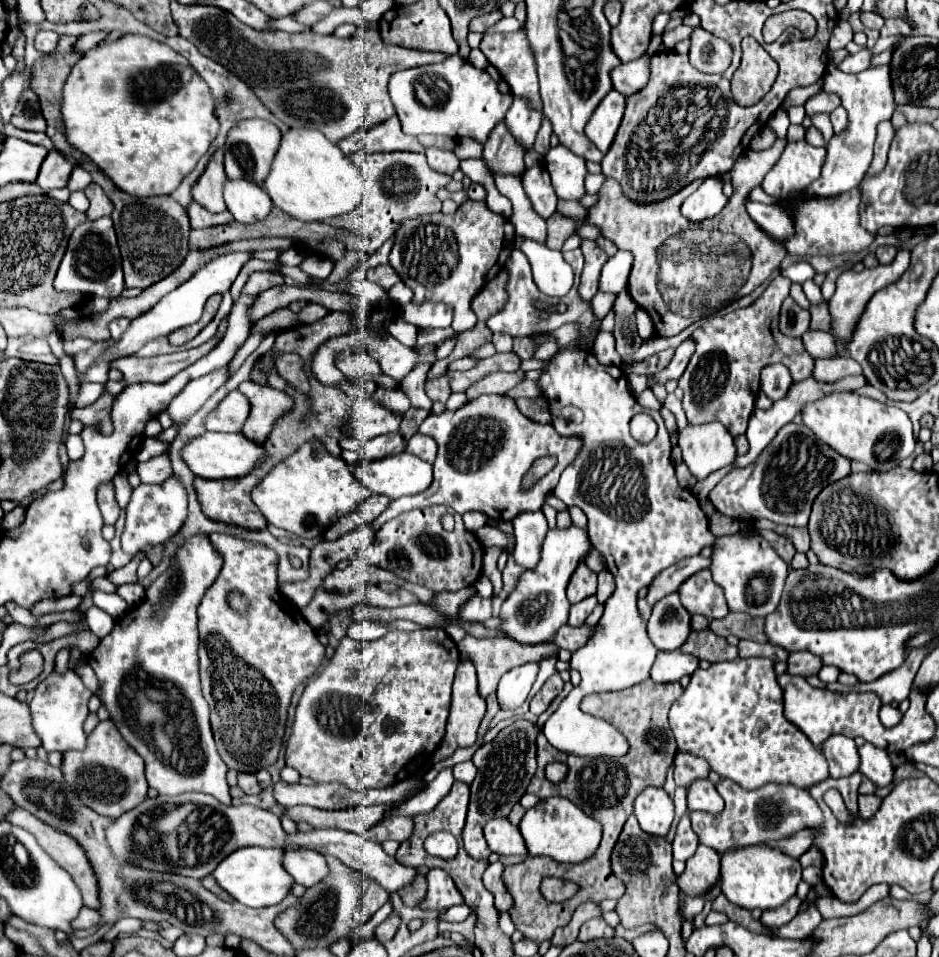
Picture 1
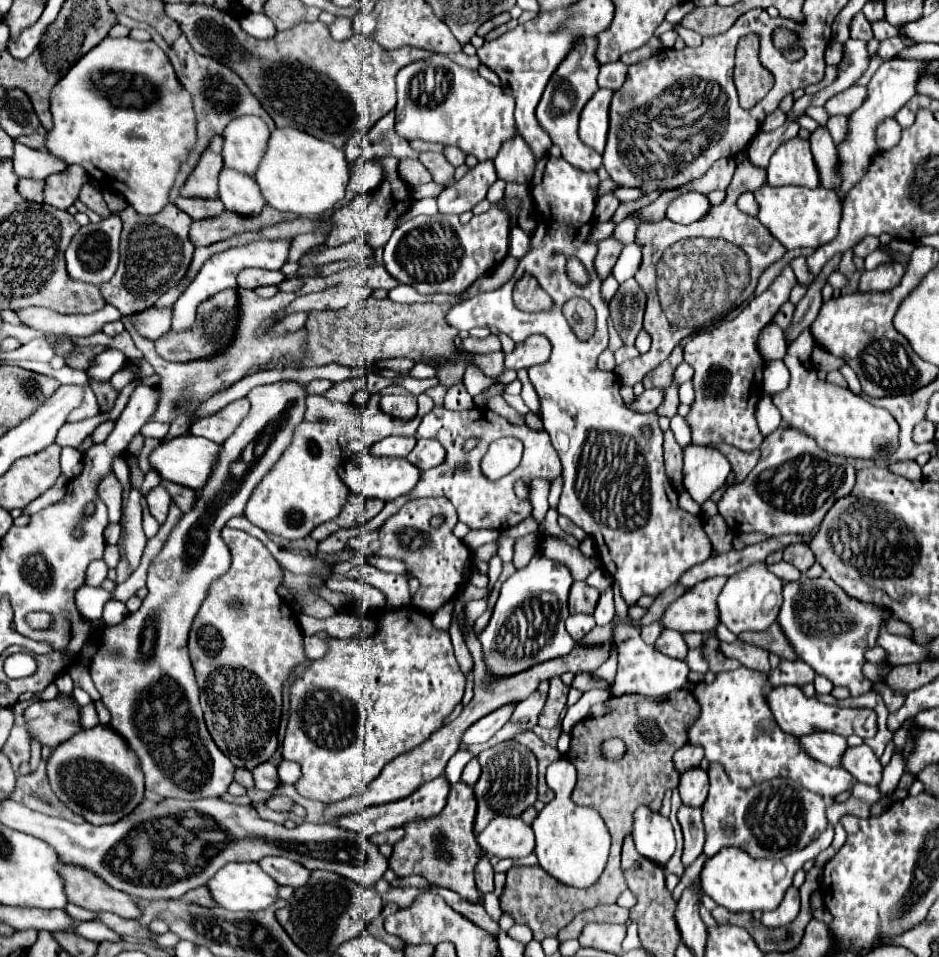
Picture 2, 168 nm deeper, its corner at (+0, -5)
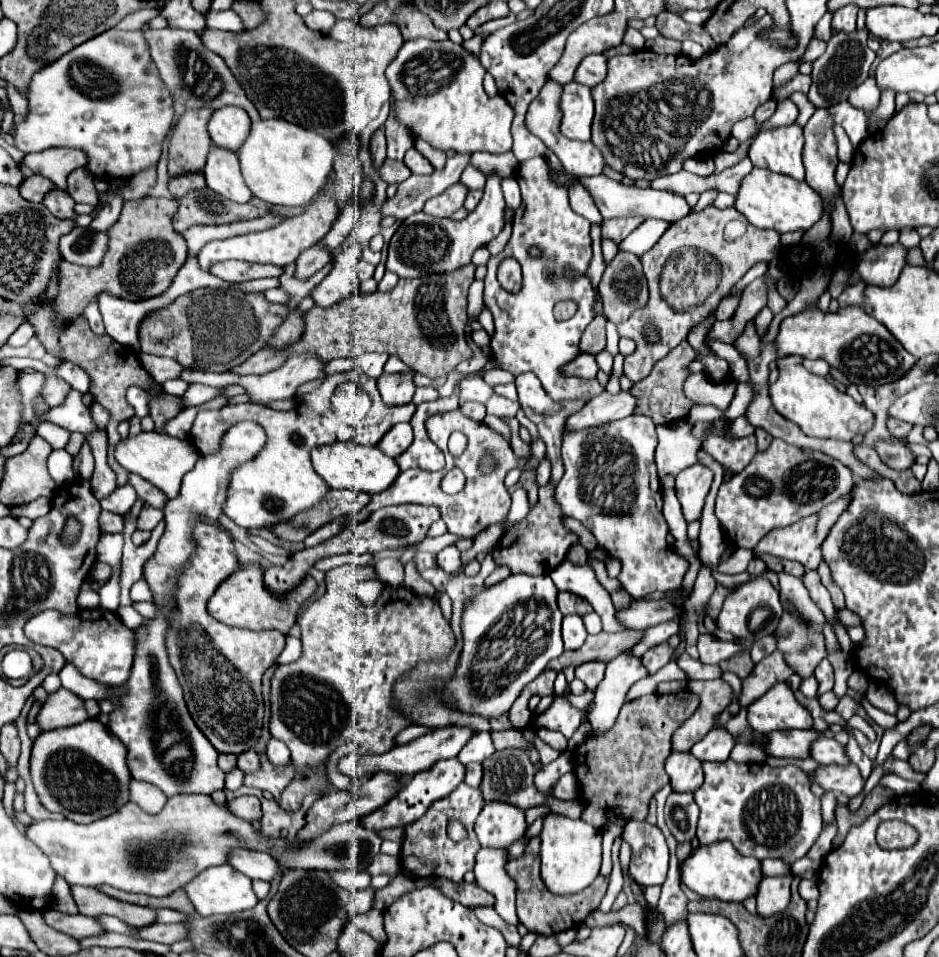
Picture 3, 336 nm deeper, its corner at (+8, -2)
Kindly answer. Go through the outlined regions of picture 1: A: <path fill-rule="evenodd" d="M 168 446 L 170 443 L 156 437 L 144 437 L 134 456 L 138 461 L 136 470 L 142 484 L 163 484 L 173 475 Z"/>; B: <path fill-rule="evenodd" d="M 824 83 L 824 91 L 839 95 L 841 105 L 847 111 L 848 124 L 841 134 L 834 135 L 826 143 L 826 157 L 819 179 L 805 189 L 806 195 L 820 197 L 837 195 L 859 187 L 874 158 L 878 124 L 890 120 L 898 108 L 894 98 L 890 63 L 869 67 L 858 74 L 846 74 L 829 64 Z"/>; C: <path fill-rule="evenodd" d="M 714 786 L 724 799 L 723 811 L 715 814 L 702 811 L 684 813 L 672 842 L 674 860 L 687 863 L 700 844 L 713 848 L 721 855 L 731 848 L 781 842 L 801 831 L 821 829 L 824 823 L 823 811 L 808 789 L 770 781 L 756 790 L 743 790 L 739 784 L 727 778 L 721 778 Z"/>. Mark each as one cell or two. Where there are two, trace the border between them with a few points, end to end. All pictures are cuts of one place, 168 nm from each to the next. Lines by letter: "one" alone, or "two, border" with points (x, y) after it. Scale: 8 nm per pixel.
A: two, border (167, 453), (159, 454), (138, 463)
B: one
C: two, border (689, 812), (691, 827), (700, 843)

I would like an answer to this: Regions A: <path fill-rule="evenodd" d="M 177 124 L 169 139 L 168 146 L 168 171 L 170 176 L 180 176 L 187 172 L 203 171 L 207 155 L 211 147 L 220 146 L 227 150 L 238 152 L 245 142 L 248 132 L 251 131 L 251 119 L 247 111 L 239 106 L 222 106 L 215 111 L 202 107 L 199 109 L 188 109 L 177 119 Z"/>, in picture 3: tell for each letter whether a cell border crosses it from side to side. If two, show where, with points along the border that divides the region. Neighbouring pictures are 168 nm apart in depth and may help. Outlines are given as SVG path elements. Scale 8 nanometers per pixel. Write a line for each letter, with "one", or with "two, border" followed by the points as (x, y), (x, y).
A: two, border (214, 111), (206, 125), (207, 133), (214, 144)

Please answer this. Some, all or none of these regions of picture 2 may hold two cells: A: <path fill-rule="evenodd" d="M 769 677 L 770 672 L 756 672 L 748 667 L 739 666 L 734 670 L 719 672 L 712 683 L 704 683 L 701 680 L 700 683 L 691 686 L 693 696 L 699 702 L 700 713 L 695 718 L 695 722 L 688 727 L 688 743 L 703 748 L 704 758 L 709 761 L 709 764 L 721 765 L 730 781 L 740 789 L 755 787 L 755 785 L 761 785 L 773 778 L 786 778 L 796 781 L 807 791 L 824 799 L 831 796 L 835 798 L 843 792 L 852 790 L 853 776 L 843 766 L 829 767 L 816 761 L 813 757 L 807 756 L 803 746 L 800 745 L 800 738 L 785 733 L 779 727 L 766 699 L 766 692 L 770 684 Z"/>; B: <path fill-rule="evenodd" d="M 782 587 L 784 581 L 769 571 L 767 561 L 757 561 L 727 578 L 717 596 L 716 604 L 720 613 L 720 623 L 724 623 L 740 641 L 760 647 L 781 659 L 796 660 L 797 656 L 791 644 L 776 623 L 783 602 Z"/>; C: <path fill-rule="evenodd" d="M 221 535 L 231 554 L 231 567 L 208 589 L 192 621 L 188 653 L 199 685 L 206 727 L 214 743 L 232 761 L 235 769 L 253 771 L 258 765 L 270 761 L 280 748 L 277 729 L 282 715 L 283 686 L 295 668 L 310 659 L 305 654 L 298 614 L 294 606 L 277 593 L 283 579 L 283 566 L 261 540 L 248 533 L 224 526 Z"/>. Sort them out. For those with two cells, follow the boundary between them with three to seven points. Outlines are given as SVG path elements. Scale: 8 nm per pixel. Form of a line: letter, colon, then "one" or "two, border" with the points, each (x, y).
A: one
B: two, border (775, 623), (760, 631), (746, 630), (737, 635)
C: one

